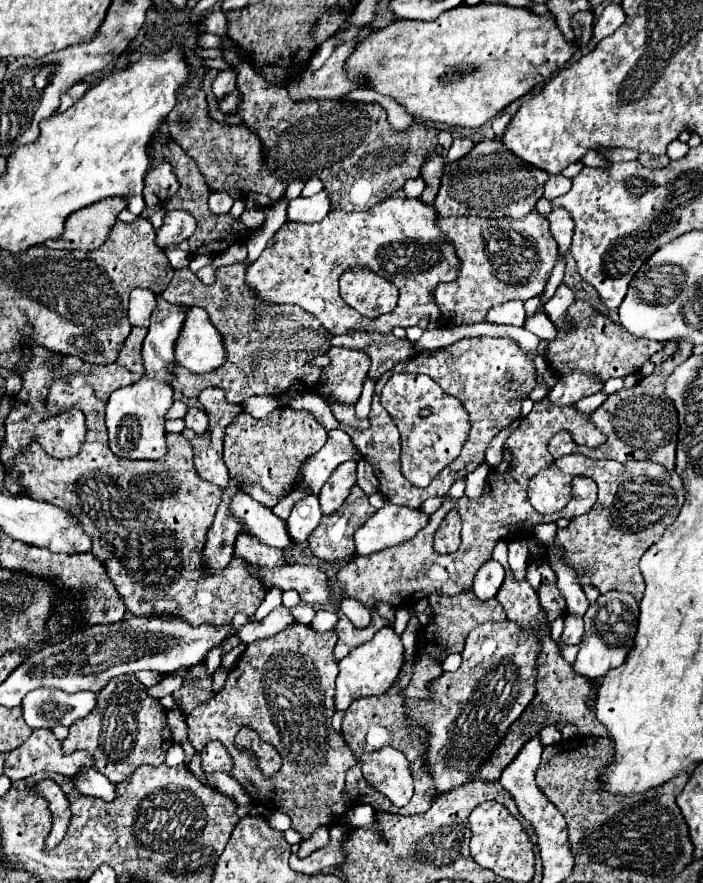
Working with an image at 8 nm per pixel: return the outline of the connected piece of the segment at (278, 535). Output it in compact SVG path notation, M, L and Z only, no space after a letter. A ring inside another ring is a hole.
M237 487L235 495L231 495L229 511L245 527L245 531L261 543L267 543L269 547L277 549L295 547L295 541L287 531L287 523L281 517L277 517L273 509L255 501L241 487Z

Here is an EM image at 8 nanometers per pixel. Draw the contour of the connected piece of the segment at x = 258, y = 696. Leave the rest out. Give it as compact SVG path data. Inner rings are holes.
M301 623L269 639L259 639L247 647L237 667L231 669L225 689L187 717L189 743L197 751L203 751L209 741L221 741L235 759L233 777L251 799L287 813L291 827L297 829L303 839L309 839L319 825L329 825L345 815L349 801L345 793L345 773L355 765L355 755L343 735L331 727L337 679L337 661L333 659L335 643L335 631L319 633ZM241 725L255 729L263 741L275 745L283 757L279 773L265 777L257 759L249 761L247 757L239 757L235 735Z

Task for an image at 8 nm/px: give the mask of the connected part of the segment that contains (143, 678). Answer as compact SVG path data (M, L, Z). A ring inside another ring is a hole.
M138 671L136 676L146 688L157 684L163 678L162 674L153 671Z

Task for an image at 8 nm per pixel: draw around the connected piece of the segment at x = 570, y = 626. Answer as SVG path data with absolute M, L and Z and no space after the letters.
M565 615L565 629L561 635L561 643L577 645L581 635L583 635L583 619L573 617L573 615Z

